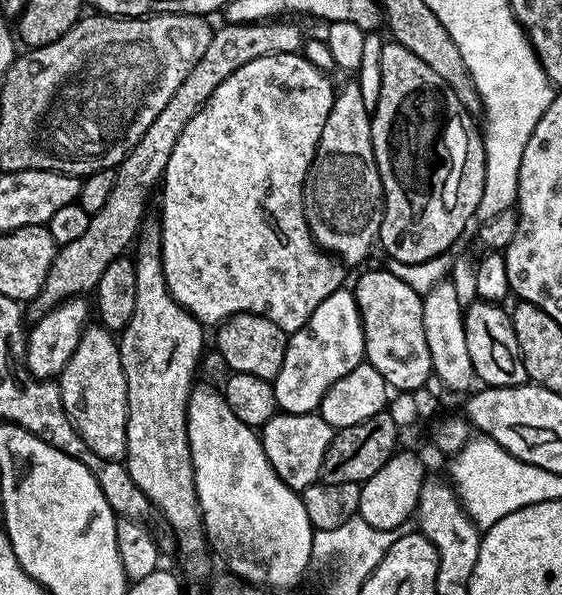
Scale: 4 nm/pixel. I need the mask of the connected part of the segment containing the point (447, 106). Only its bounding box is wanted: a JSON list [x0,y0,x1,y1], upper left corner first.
[370,41,486,263]

